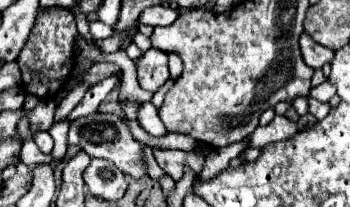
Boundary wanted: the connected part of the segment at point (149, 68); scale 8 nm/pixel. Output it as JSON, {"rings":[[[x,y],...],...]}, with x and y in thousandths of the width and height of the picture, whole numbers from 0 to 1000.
{"rings":[[[423,237],[394,295],[394,401],[406,430],[446,449],[480,382],[480,256],[457,237]]]}

